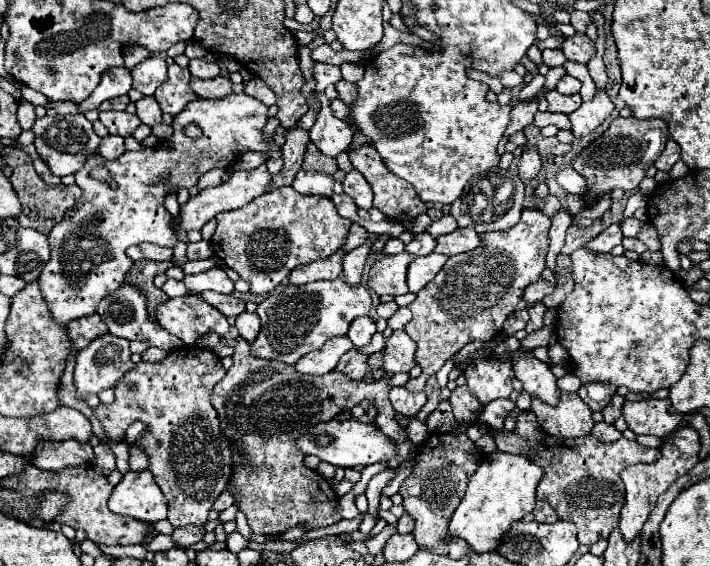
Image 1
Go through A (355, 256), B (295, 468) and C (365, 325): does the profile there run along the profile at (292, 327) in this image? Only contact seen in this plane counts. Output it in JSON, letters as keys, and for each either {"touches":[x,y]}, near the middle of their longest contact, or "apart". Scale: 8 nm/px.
{"A":{"touches":[348,284]},"B":{"touches":[267,360]},"C":{"touches":[352,321]}}

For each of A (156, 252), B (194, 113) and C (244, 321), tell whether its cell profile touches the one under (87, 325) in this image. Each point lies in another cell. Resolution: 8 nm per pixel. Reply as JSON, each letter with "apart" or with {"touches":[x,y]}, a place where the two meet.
{"A":"apart","B":{"touches":[78,317]},"C":"apart"}

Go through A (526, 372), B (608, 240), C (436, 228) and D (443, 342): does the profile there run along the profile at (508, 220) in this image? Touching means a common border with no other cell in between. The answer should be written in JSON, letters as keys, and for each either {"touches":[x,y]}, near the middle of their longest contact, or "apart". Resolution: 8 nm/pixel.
{"A":"apart","B":"apart","C":{"touches":[454,219]},"D":{"touches":[505,229]}}

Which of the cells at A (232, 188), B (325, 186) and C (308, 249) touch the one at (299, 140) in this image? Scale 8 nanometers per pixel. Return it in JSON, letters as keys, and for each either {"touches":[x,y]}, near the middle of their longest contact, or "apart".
{"A":{"touches":[268,182]},"B":{"touches":[294,176]},"C":{"touches":[279,188]}}

